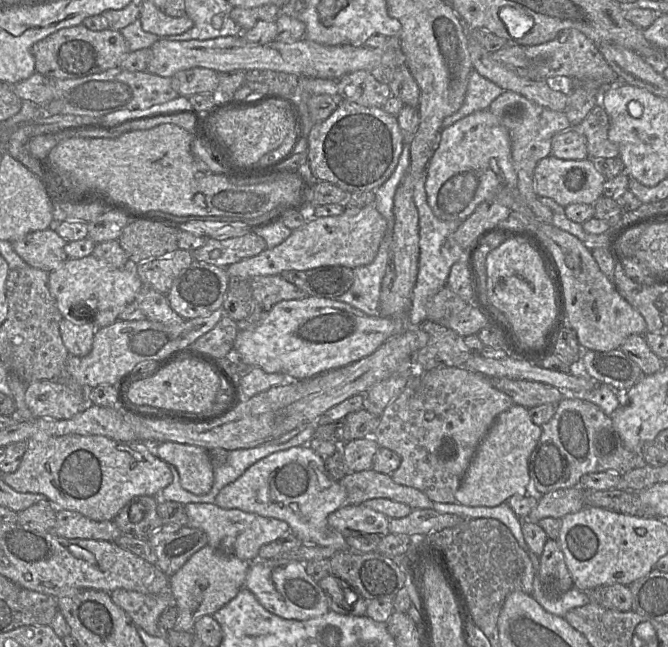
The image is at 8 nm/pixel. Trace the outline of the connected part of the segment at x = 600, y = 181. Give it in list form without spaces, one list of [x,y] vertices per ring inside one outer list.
[[[549,155],[541,159],[534,169],[534,188],[538,196],[553,199],[562,207],[573,203],[591,204],[603,195],[606,178],[595,167],[590,158],[566,160]]]

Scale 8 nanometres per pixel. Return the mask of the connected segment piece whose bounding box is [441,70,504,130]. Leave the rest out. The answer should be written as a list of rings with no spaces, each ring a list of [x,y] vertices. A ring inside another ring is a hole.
[[[472,70],[462,106],[443,120],[441,130],[475,111],[488,109],[490,103],[503,92],[498,85]]]

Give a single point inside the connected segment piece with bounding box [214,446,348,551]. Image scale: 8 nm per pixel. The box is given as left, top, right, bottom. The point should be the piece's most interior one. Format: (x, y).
(292, 485)

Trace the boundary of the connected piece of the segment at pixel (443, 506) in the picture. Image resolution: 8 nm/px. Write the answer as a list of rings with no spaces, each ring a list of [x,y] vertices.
[[[435,502],[433,509],[442,514],[455,514],[464,519],[494,518],[506,525],[517,540],[519,546],[528,554],[533,564],[535,577],[531,596],[544,608],[544,606],[540,603],[541,595],[545,595],[539,578],[540,561],[538,561],[534,552],[529,549],[524,539],[522,533],[523,520],[514,513],[507,502],[494,507],[470,507],[459,503]]]

